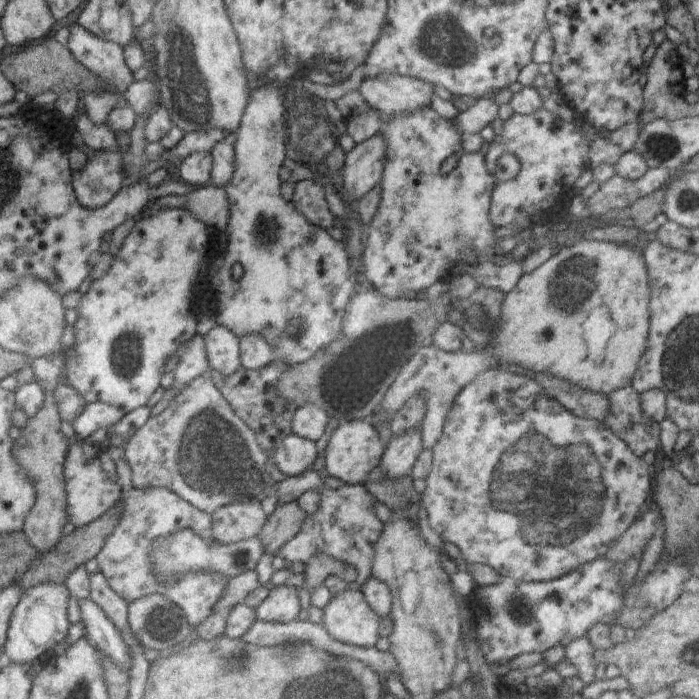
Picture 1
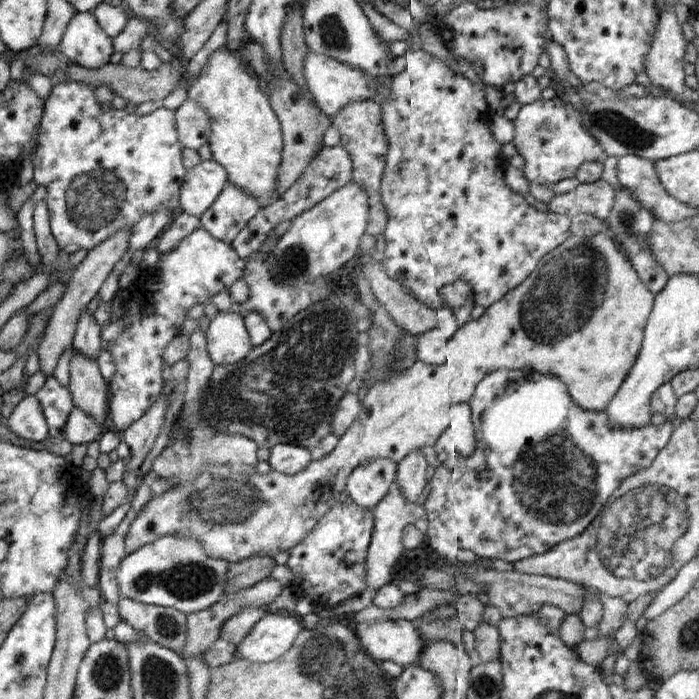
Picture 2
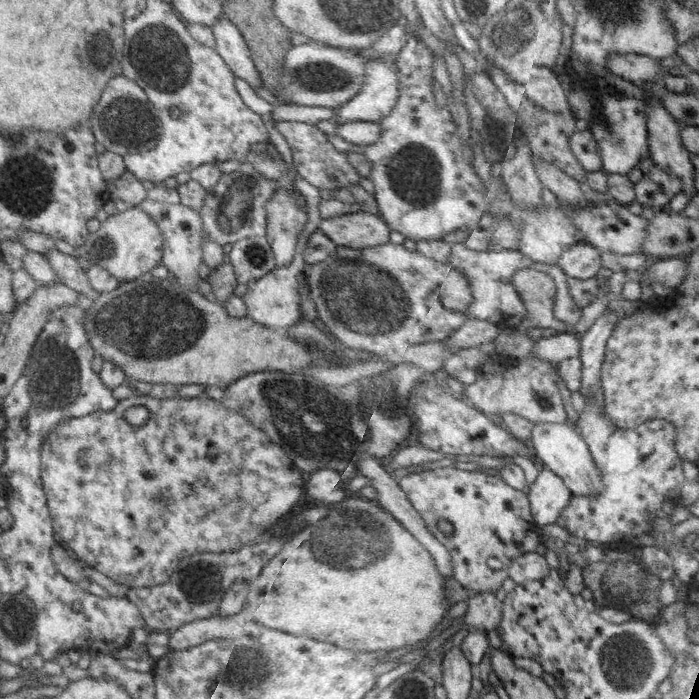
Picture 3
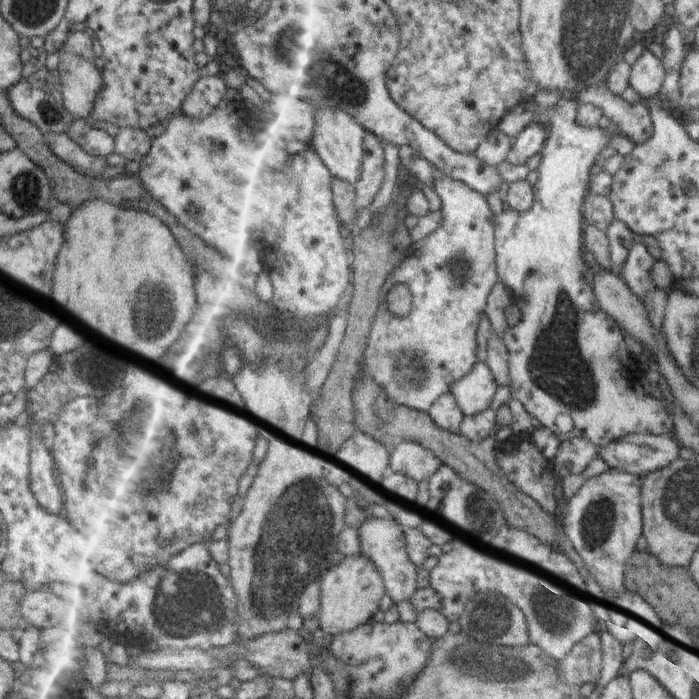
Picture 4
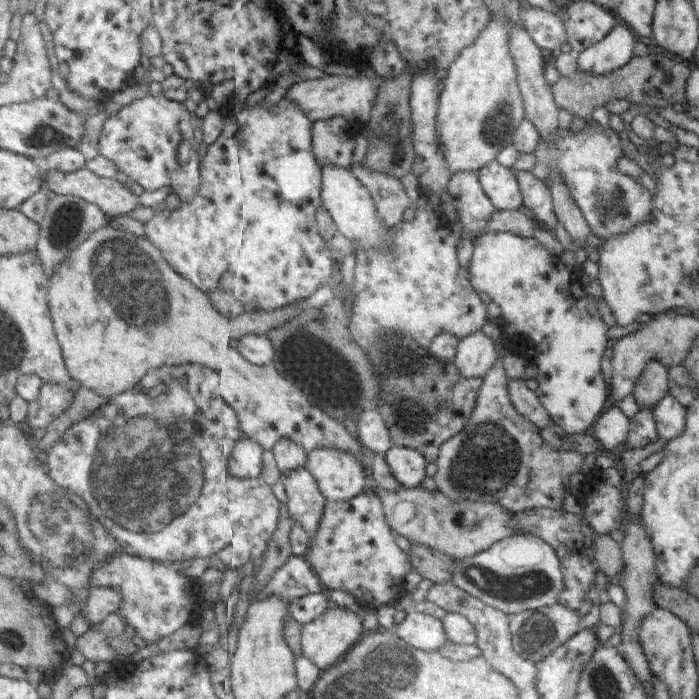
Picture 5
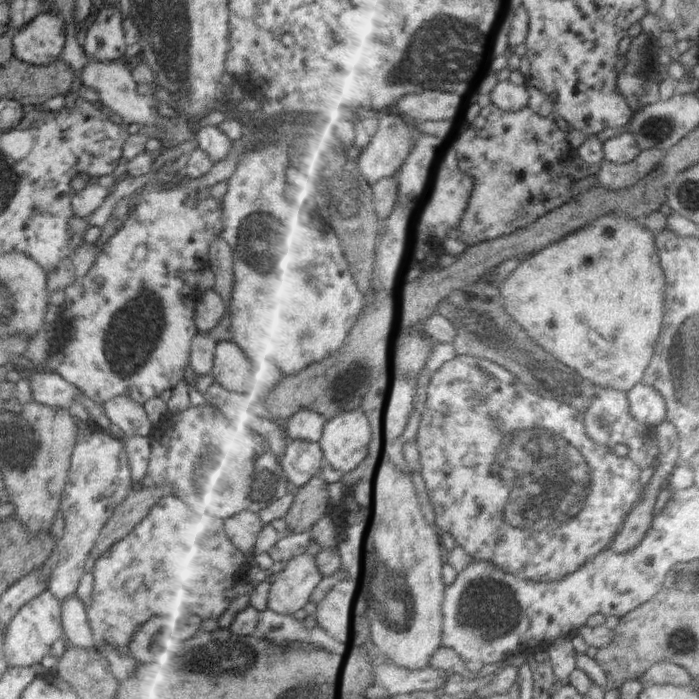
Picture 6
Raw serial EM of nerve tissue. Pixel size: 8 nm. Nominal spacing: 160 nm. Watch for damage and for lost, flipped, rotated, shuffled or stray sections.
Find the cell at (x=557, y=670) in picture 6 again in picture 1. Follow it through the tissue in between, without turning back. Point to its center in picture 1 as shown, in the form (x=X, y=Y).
(x=581, y=654)

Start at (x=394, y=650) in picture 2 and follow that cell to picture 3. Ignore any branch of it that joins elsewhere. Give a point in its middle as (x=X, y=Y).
(x=129, y=244)

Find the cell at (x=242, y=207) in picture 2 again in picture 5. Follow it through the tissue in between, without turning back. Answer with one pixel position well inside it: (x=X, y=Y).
(x=474, y=210)

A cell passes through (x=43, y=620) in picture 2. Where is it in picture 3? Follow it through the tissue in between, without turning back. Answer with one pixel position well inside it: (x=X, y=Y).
(x=191, y=7)

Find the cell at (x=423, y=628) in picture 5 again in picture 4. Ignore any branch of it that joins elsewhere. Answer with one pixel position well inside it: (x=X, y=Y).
(x=381, y=540)

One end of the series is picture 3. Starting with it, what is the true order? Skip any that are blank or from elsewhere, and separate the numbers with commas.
3, 4, 6, 1, 5, 2

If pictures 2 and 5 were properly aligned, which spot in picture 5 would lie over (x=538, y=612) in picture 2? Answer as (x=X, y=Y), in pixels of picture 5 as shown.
(x=160, y=609)

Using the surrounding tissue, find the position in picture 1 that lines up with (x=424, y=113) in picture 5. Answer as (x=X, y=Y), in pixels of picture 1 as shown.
(x=274, y=100)

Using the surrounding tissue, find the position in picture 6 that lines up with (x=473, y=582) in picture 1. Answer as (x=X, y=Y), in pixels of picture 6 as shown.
(x=466, y=574)

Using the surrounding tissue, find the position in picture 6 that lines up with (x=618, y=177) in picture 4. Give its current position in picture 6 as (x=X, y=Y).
(x=107, y=141)

